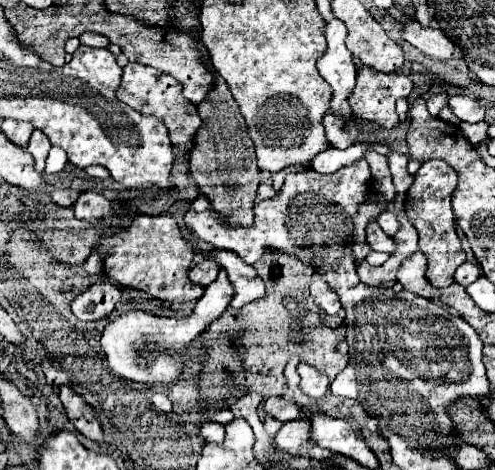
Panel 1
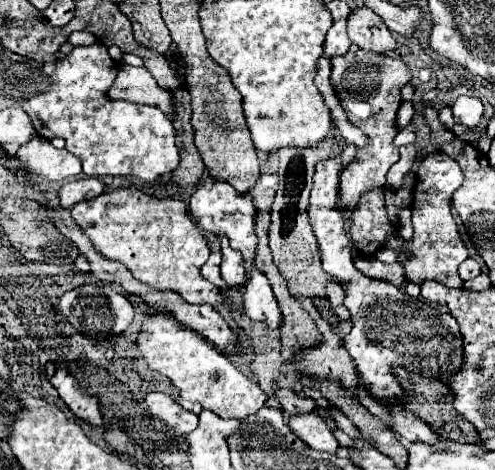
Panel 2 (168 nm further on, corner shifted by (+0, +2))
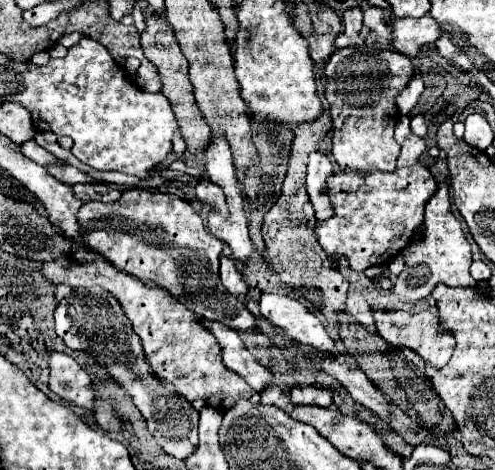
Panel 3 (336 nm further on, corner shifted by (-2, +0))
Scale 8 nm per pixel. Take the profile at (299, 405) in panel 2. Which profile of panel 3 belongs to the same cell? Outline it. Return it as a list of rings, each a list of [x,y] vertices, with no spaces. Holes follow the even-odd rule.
[[[298,385],[292,389],[290,399],[294,405],[318,405],[318,407],[330,407],[332,405],[332,393],[314,385]]]

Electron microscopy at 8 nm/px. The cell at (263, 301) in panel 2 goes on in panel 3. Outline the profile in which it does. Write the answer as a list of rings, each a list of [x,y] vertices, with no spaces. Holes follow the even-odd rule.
[[[262,293],[260,313],[272,325],[276,325],[280,331],[284,331],[288,337],[302,345],[310,345],[318,351],[334,349],[334,341],[326,333],[320,319],[314,313],[310,313],[304,305],[300,305],[296,299],[290,299],[286,295]]]

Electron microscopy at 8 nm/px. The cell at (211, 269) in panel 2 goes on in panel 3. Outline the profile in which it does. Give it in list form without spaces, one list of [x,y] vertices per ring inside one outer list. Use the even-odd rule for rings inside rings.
[[[220,257],[220,281],[232,295],[238,295],[238,293],[246,295],[246,291],[248,291],[248,285],[244,283],[242,275],[238,273],[234,261],[228,257]]]

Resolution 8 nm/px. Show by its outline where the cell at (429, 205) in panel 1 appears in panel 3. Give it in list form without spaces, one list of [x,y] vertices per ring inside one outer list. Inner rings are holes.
[[[438,159],[434,165],[430,165],[430,173],[438,181],[438,191],[426,203],[424,237],[422,241],[410,243],[408,247],[400,251],[400,255],[404,257],[404,269],[394,283],[394,291],[406,301],[418,301],[418,299],[428,297],[438,283],[444,283],[448,287],[474,287],[476,285],[476,281],[470,277],[470,271],[468,271],[472,263],[470,245],[462,233],[458,219],[450,211],[450,199],[448,199],[450,185],[446,181],[450,177],[448,163]]]

